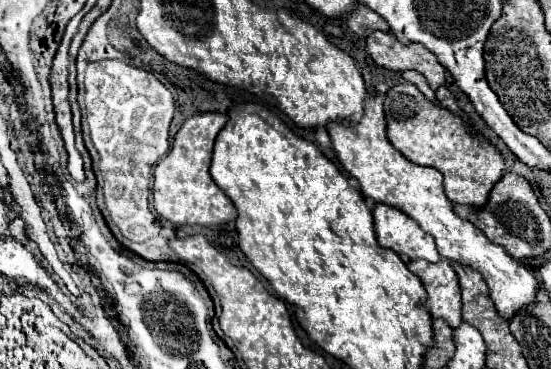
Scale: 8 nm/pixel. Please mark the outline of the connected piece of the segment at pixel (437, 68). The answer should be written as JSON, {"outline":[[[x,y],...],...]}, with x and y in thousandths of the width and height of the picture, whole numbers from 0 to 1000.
{"outline":[[[677,87],[666,103],[666,146],[681,163],[681,173],[728,195],[728,190],[757,190],[775,211],[782,244],[793,244],[808,228],[808,184],[797,173],[789,146],[782,146],[764,119],[728,119],[713,92]]]}

